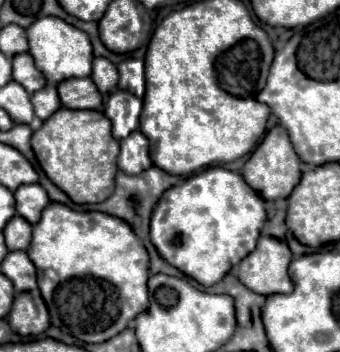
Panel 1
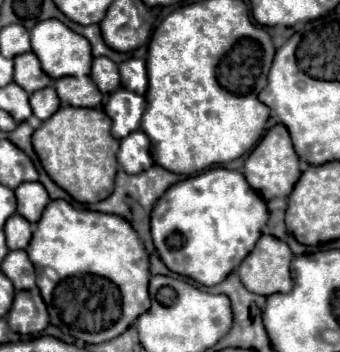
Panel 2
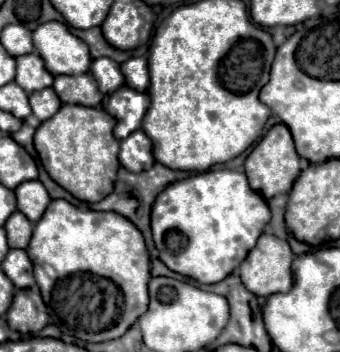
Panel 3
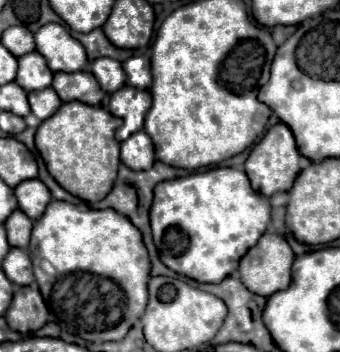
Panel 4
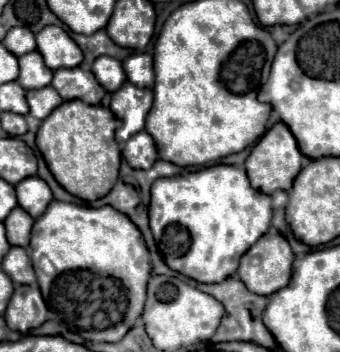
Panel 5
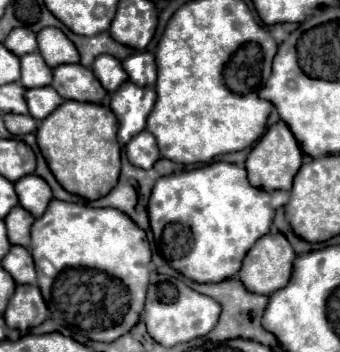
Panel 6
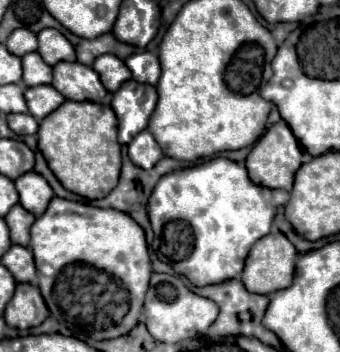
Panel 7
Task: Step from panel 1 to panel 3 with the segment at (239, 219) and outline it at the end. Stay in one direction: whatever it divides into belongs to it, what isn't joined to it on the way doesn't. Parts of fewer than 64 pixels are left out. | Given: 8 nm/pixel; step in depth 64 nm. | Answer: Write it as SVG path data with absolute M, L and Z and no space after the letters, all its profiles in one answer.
M226 167L172 182L152 206L152 234L160 260L172 272L194 278L200 284L216 284L238 268L268 220L268 204L258 192L252 192L246 174Z

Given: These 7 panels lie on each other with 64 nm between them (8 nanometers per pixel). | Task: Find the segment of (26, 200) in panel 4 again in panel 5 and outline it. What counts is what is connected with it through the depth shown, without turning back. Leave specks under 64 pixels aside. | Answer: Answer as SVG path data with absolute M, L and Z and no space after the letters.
M30 176L16 184L16 198L20 208L24 208L32 218L38 218L52 202L52 190L42 178Z

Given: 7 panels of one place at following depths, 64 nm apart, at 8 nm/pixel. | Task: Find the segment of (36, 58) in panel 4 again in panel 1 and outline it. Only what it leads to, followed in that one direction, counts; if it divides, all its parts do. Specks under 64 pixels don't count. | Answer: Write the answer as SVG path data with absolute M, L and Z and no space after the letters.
M28 52L14 56L14 60L12 60L12 80L16 80L20 86L24 86L24 90L28 94L34 94L36 90L46 86L42 72L36 70L34 60Z

